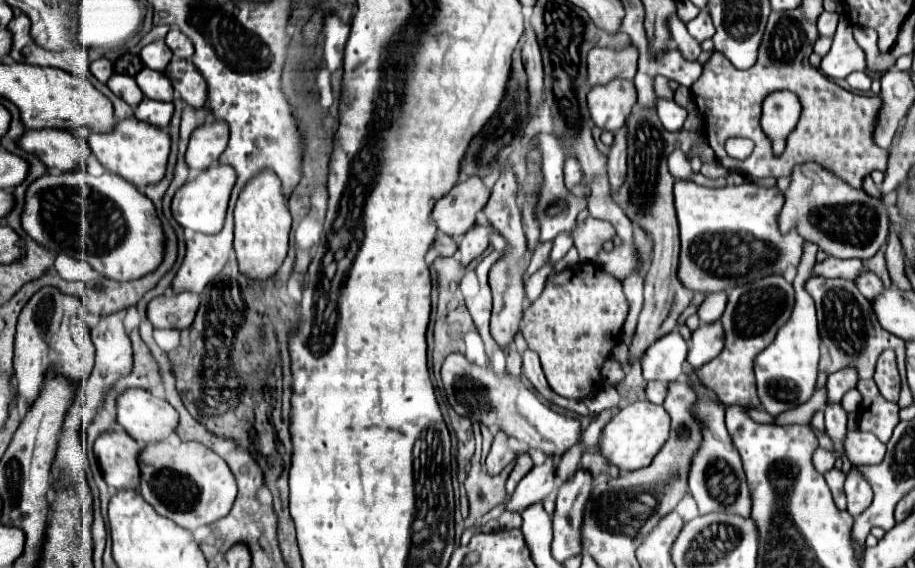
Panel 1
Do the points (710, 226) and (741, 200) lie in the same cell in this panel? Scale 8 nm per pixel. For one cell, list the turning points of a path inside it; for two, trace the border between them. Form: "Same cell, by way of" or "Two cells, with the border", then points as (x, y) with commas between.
Same cell, by way of (737, 199)

